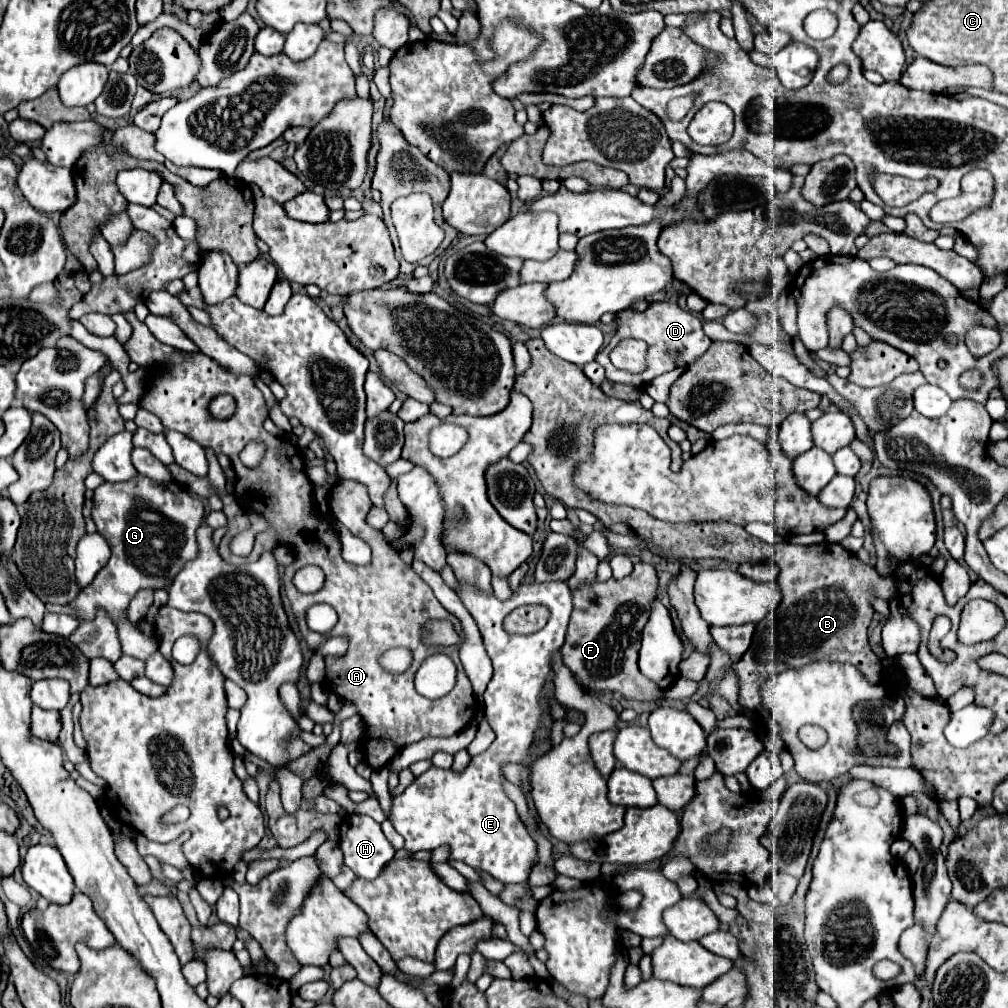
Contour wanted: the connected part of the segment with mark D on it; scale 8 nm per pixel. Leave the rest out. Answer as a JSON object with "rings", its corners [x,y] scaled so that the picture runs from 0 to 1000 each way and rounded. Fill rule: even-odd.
{"rings":[[[669,297],[663,299],[649,299],[645,301],[645,305],[639,311],[631,311],[631,309],[615,309],[615,313],[611,313],[611,320],[613,320],[613,328],[607,334],[607,338],[595,348],[595,352],[591,352],[591,358],[601,366],[601,376],[620,382],[627,382],[631,385],[637,384],[645,380],[651,372],[667,368],[671,364],[680,365],[687,358],[690,358],[690,354],[696,354],[700,350],[700,346],[704,344],[704,336],[698,332],[696,328],[696,320],[690,313],[687,313],[685,309],[677,309]],[[619,334],[627,334],[627,336],[637,336],[643,340],[643,350],[641,350],[641,368],[634,371],[621,370],[611,366],[603,352],[607,348],[607,344],[619,336]],[[671,349],[671,355],[667,354],[667,350]]]}

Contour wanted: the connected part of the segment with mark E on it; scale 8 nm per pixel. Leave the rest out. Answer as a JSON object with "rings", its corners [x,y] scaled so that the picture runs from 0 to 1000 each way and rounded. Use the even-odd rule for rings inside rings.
{"rings":[[[456,578],[456,594],[460,596],[462,604],[466,606],[466,610],[470,612],[482,646],[488,654],[490,660],[490,672],[484,678],[484,684],[480,688],[480,707],[482,713],[486,713],[486,721],[492,727],[490,737],[484,741],[484,745],[472,749],[466,753],[466,759],[458,765],[458,767],[450,767],[450,765],[440,765],[435,761],[427,761],[423,767],[419,767],[417,771],[413,771],[405,783],[393,791],[389,791],[389,801],[387,801],[387,814],[391,818],[391,822],[403,832],[403,842],[413,846],[419,842],[433,842],[437,838],[446,838],[446,852],[454,852],[464,856],[466,860],[474,860],[482,866],[486,866],[488,870],[492,870],[498,876],[520,876],[532,856],[532,836],[530,832],[524,828],[520,816],[516,814],[514,807],[512,807],[512,799],[502,791],[500,783],[498,783],[498,757],[516,757],[518,751],[522,749],[526,737],[530,735],[530,727],[534,723],[536,717],[536,697],[534,693],[538,691],[540,680],[546,672],[548,666],[548,646],[556,644],[560,638],[560,630],[562,630],[562,622],[563,622],[563,612],[567,608],[567,588],[563,584],[562,578],[528,578],[528,580],[516,580],[516,584],[512,588],[508,588],[508,592],[504,596],[494,596],[490,590],[482,590],[472,586],[470,582]],[[524,598],[538,598],[544,602],[546,612],[544,618],[532,626],[530,630],[508,630],[502,628],[498,622],[500,612],[510,606],[516,600],[524,600]]]}

